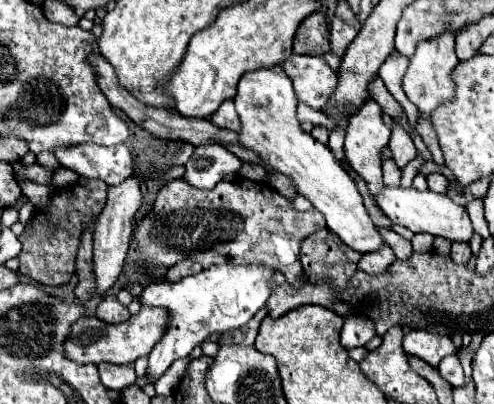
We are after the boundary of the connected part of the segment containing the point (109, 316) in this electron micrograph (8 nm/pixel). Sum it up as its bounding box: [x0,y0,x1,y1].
[96,297,130,323]

